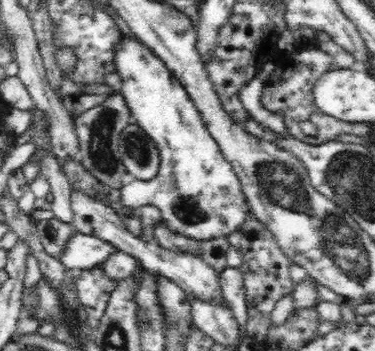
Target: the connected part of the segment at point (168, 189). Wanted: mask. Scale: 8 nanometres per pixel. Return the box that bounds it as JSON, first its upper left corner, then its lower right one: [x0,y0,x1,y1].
[115,35,250,240]

